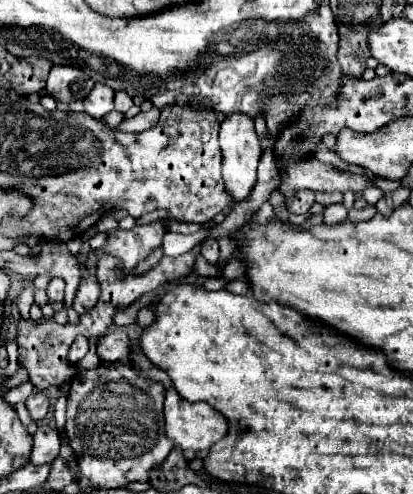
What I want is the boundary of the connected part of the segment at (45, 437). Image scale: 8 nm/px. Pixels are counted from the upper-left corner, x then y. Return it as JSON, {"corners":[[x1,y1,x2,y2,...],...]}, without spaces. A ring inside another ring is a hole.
{"corners":[[47,424,39,426,39,430,33,434,33,450,31,450,29,462,35,466,53,462,59,456,59,446,61,442,59,442,57,430,53,430]]}

